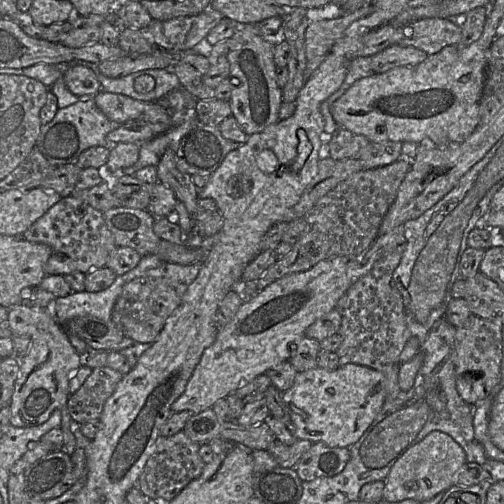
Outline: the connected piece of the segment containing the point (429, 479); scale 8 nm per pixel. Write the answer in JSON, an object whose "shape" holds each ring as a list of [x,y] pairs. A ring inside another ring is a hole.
{"shape":[[[432,431],[393,464],[384,480],[383,499],[388,502],[406,499],[414,499],[419,503],[427,501],[454,485],[455,474],[466,462],[463,448],[451,436]]]}

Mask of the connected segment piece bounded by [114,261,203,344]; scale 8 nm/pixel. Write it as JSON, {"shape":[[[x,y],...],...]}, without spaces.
{"shape":[[[203,261],[182,265],[163,262],[160,266],[144,272],[141,276],[124,285],[114,309],[119,313],[124,336],[139,343],[156,341],[166,320],[181,303],[182,297],[195,280],[203,266]]]}

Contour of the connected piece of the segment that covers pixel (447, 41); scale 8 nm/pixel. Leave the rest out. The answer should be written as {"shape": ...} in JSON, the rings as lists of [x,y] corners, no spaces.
{"shape":[[[424,18],[404,26],[397,44],[418,48],[431,56],[460,40],[461,28],[450,19]]]}

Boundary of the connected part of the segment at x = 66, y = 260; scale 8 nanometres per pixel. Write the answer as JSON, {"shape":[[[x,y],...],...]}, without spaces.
{"shape":[[[67,196],[61,198],[23,233],[22,236],[27,241],[45,244],[51,248],[51,256],[44,265],[46,275],[64,276],[74,271],[86,274],[94,268],[106,266],[117,246],[103,213],[74,196]]]}

